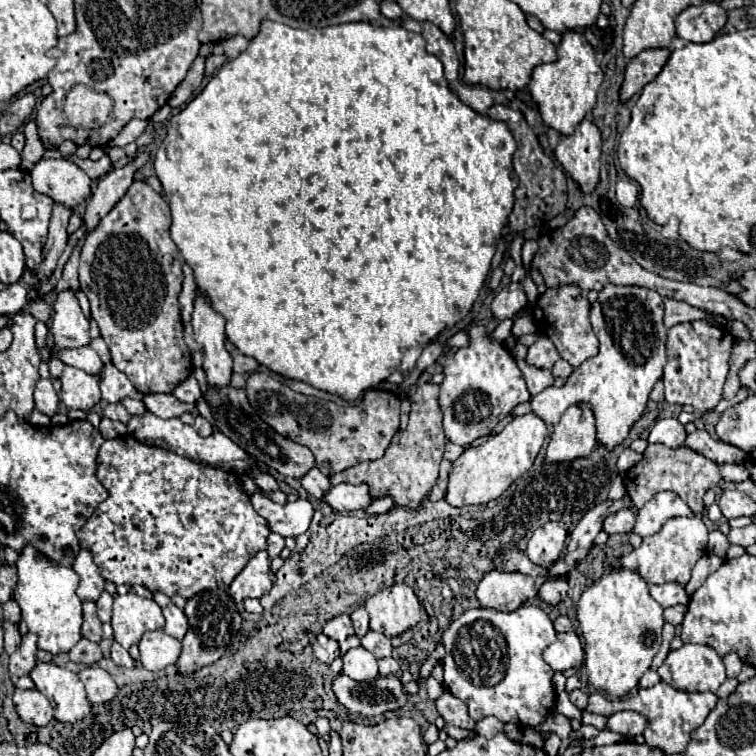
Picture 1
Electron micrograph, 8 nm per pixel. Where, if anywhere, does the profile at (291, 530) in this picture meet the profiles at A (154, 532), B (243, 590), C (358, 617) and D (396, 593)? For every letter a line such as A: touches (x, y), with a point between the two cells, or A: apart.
A: touches (253, 505)
B: apart
C: apart
D: apart

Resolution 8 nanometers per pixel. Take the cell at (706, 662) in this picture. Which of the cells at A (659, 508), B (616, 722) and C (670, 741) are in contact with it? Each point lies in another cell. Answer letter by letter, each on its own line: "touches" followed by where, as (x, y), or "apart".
A: apart
B: apart
C: touches (685, 691)

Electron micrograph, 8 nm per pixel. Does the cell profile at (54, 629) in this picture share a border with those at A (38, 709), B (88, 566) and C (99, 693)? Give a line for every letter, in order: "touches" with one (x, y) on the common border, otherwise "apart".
A: apart
B: touches (78, 584)
C: apart

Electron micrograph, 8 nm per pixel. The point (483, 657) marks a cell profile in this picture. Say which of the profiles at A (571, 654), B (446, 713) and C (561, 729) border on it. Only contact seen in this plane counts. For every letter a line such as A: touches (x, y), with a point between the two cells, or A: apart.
A: touches (543, 657)
B: touches (465, 705)
C: touches (545, 720)

